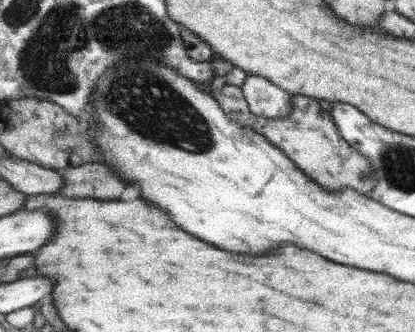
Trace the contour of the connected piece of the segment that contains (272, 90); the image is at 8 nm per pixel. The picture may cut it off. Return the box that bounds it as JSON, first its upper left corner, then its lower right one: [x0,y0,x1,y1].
[241,74,293,118]

